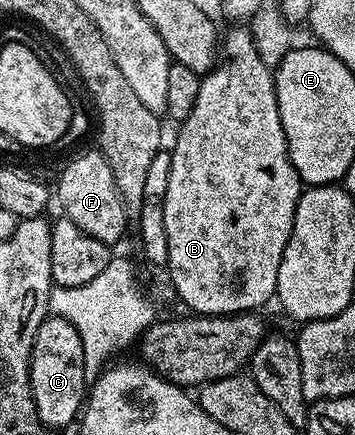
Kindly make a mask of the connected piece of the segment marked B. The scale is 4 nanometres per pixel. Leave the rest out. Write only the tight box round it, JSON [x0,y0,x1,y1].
[164,27,302,317]

